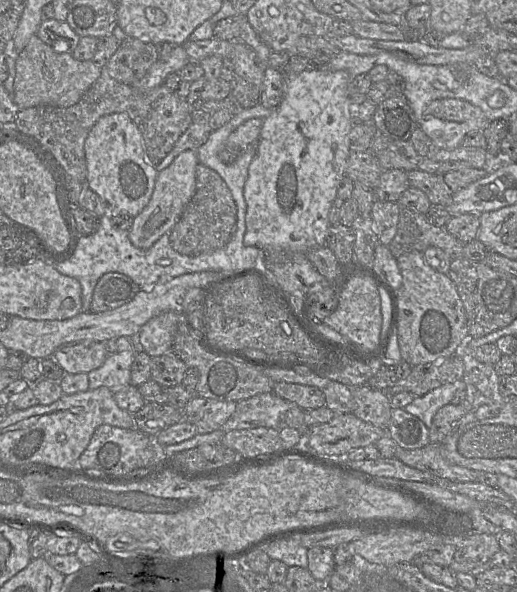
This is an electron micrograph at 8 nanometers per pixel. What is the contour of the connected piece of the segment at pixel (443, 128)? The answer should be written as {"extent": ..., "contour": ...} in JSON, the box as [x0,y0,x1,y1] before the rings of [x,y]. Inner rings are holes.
{"extent":[419,100,490,149],"contour":[[[434,100],[423,111],[419,127],[439,149],[455,149],[471,131],[483,130],[490,121],[484,112],[466,100]]]}

